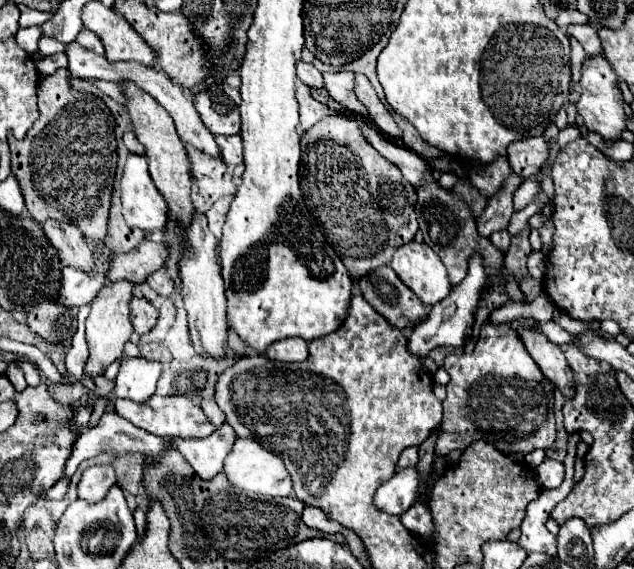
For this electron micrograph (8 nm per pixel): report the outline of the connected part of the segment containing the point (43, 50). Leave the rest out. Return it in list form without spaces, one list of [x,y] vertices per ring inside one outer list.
[[[42,34],[38,40],[38,52],[44,56],[48,56],[50,52],[64,52],[64,44],[58,42],[56,38],[48,38]]]

